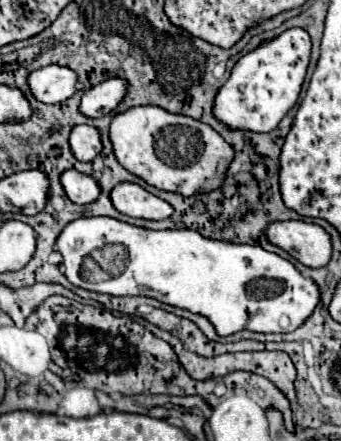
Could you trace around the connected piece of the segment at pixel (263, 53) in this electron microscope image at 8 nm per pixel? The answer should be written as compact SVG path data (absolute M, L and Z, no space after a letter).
M295 27L281 33L281 37L259 45L249 55L241 57L229 81L219 89L215 97L213 113L231 129L249 129L255 133L273 131L283 115L297 103L305 71L309 65L311 39L307 31Z

